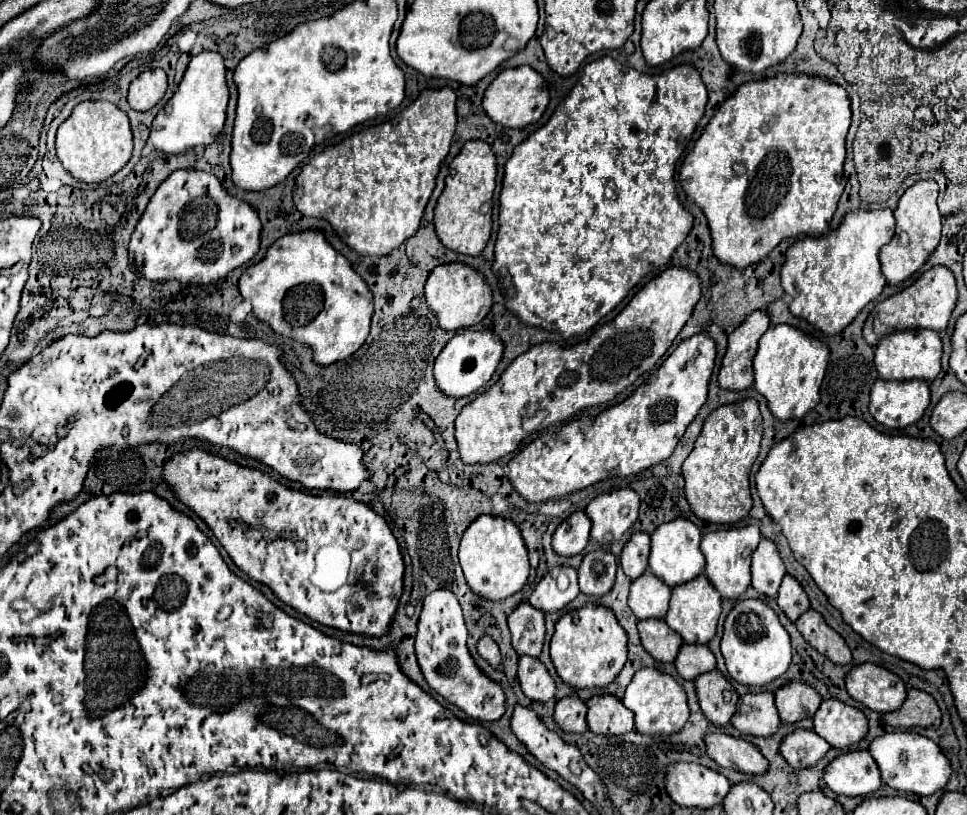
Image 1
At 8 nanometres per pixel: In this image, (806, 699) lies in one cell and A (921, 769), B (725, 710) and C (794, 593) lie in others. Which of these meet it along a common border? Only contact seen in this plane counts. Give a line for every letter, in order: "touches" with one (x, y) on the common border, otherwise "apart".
A: apart
B: apart
C: apart

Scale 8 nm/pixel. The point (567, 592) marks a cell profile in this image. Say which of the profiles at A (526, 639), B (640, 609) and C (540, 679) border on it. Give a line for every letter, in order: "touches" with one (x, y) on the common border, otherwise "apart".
A: touches (535, 608)
B: apart
C: apart

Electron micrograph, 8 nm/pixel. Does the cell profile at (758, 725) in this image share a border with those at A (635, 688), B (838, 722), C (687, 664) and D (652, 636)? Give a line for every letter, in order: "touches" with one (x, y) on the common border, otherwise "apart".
A: apart
B: apart
C: apart
D: apart

